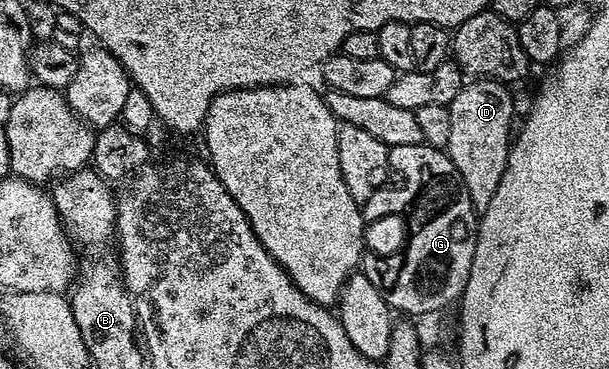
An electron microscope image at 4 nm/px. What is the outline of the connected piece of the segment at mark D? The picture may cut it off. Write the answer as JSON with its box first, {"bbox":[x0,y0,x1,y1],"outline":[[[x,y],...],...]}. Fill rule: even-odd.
{"bbox":[445,78,515,213],"outline":[[[472,78],[464,82],[463,88],[453,97],[449,104],[450,134],[448,145],[445,148],[447,156],[457,165],[465,185],[469,189],[469,197],[473,201],[476,212],[481,213],[493,201],[493,193],[497,193],[497,185],[501,185],[501,173],[505,173],[507,155],[511,151],[513,142],[513,127],[511,131],[511,118],[515,115],[515,103],[511,100],[512,88],[505,83],[499,83],[496,79]]]}

